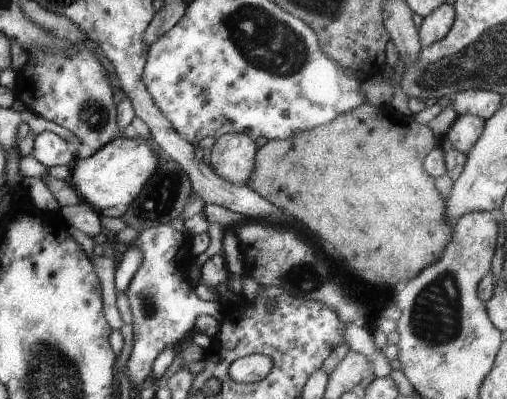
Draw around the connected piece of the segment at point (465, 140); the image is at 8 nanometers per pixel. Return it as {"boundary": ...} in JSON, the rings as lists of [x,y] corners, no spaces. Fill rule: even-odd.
{"boundary":[[[459,115],[446,131],[443,139],[444,145],[456,149],[460,153],[467,154],[470,147],[476,143],[485,119],[474,117],[474,115]]]}

